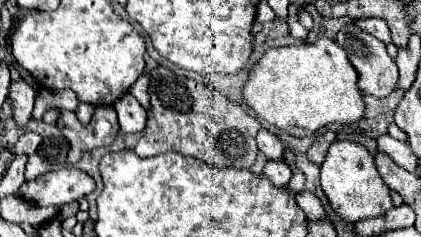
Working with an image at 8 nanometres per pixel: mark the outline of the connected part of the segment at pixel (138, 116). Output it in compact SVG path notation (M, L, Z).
M125 93L113 107L119 115L121 133L125 133L125 135L127 133L139 133L145 129L147 111L141 107L141 103L131 93Z

